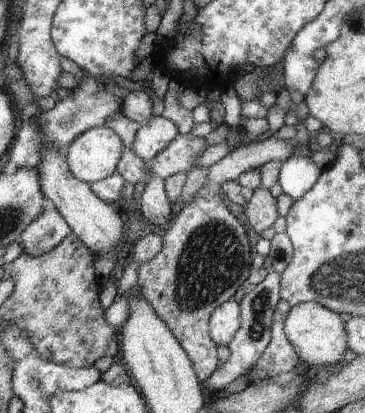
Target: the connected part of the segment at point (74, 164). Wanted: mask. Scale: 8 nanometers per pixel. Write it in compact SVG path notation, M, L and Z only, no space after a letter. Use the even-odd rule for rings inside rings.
M109 127L89 129L63 149L75 179L93 185L115 173L125 147Z

